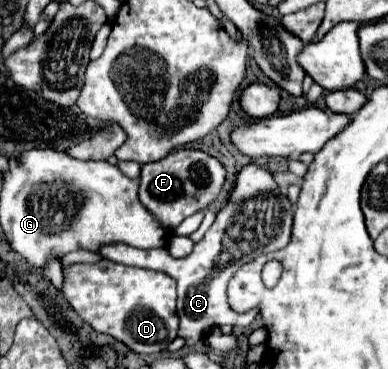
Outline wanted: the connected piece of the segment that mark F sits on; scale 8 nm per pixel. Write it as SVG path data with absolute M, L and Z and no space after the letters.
M182 148L170 152L158 162L142 166L140 172L140 202L162 222L166 230L174 230L190 214L208 208L220 194L224 184L224 166L202 150Z

